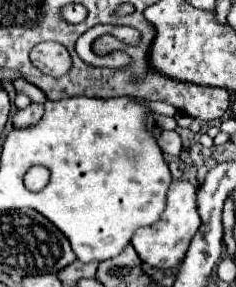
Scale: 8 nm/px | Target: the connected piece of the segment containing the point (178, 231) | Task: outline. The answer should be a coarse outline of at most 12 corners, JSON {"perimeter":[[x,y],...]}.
{"perimeter":[[172,181],[164,213],[132,237],[150,267],[174,269],[200,229],[196,187]]}

